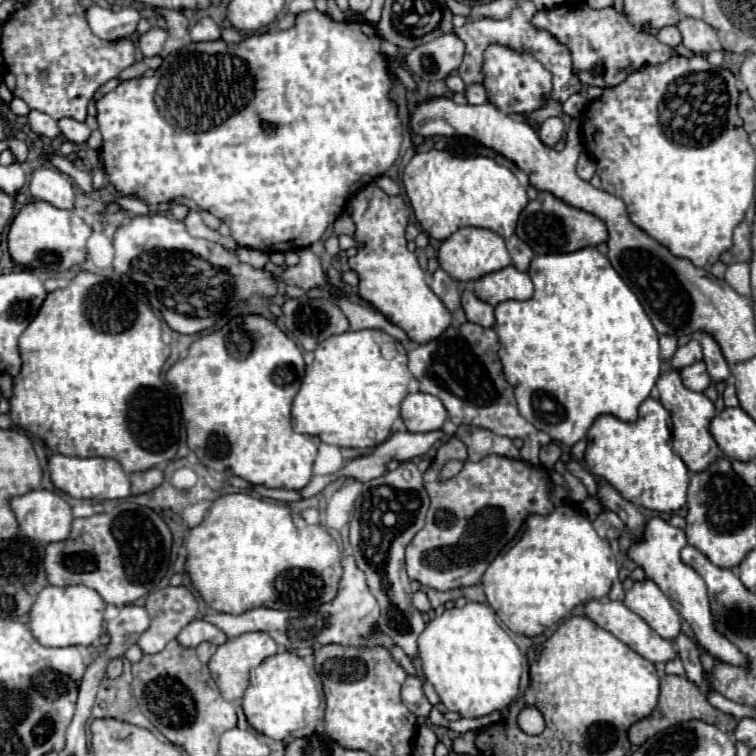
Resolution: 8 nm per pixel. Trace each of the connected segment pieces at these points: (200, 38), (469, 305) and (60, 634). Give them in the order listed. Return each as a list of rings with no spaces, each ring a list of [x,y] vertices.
[[[200,18],[194,28],[190,30],[192,42],[208,42],[208,40],[220,40],[220,28],[212,18]]]
[[[472,290],[462,292],[462,308],[466,312],[468,322],[480,324],[480,326],[492,326],[494,324],[494,308],[486,302],[482,302]]]
[[[48,584],[30,610],[30,630],[34,638],[44,646],[90,646],[102,636],[106,602],[88,586],[52,586]]]

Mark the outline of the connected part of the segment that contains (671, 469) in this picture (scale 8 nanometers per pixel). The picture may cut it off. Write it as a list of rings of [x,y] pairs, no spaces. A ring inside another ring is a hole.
[[[646,398],[638,408],[636,422],[624,422],[612,414],[600,414],[588,430],[588,448],[584,454],[586,466],[594,476],[612,484],[626,500],[656,512],[678,512],[686,504],[688,468],[672,452],[670,414],[652,398]]]

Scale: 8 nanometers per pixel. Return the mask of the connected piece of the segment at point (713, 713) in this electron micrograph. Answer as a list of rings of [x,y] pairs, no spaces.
[[[664,676],[660,680],[660,702],[658,712],[662,718],[662,730],[686,720],[704,720],[718,726],[722,732],[732,732],[736,720],[730,714],[724,714],[710,706],[706,694],[690,682],[686,676]]]

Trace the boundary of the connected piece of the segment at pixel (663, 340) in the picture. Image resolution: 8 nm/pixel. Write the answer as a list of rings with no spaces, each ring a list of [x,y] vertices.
[[[660,336],[660,358],[662,362],[668,362],[676,352],[676,338],[674,336]]]

